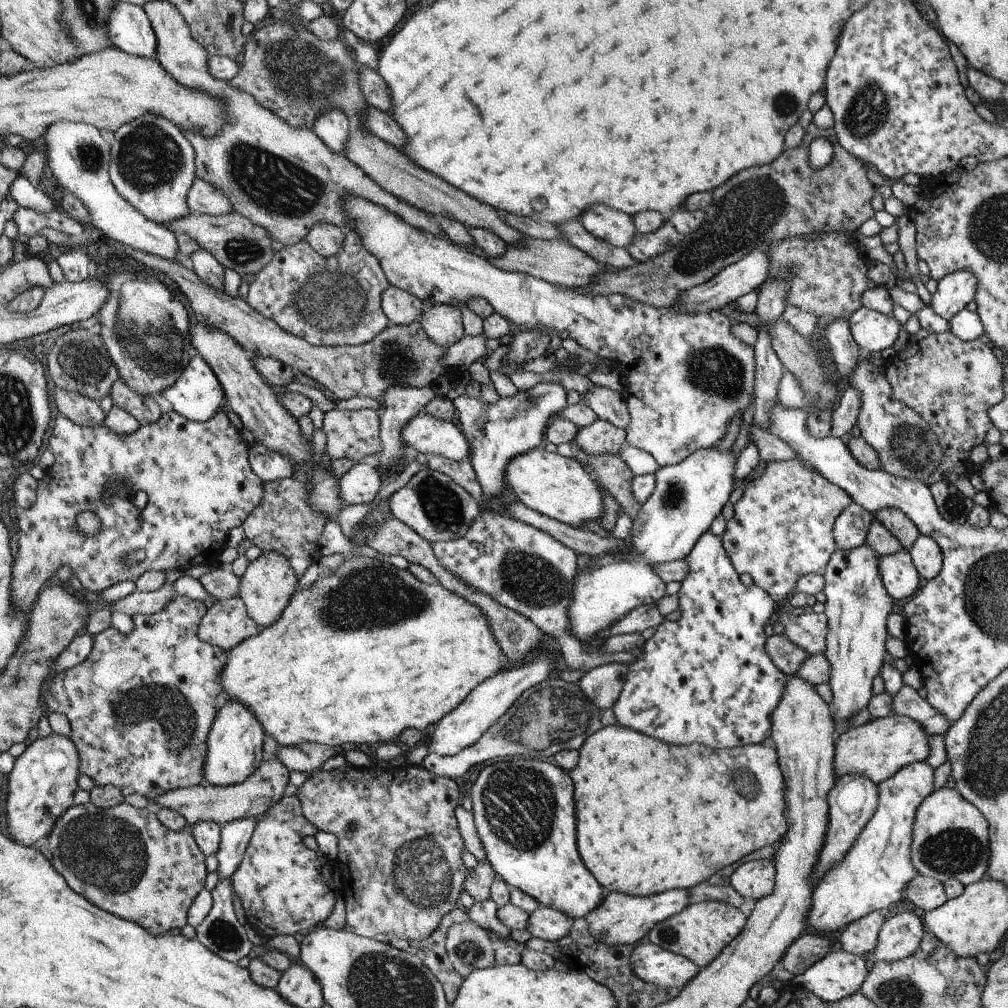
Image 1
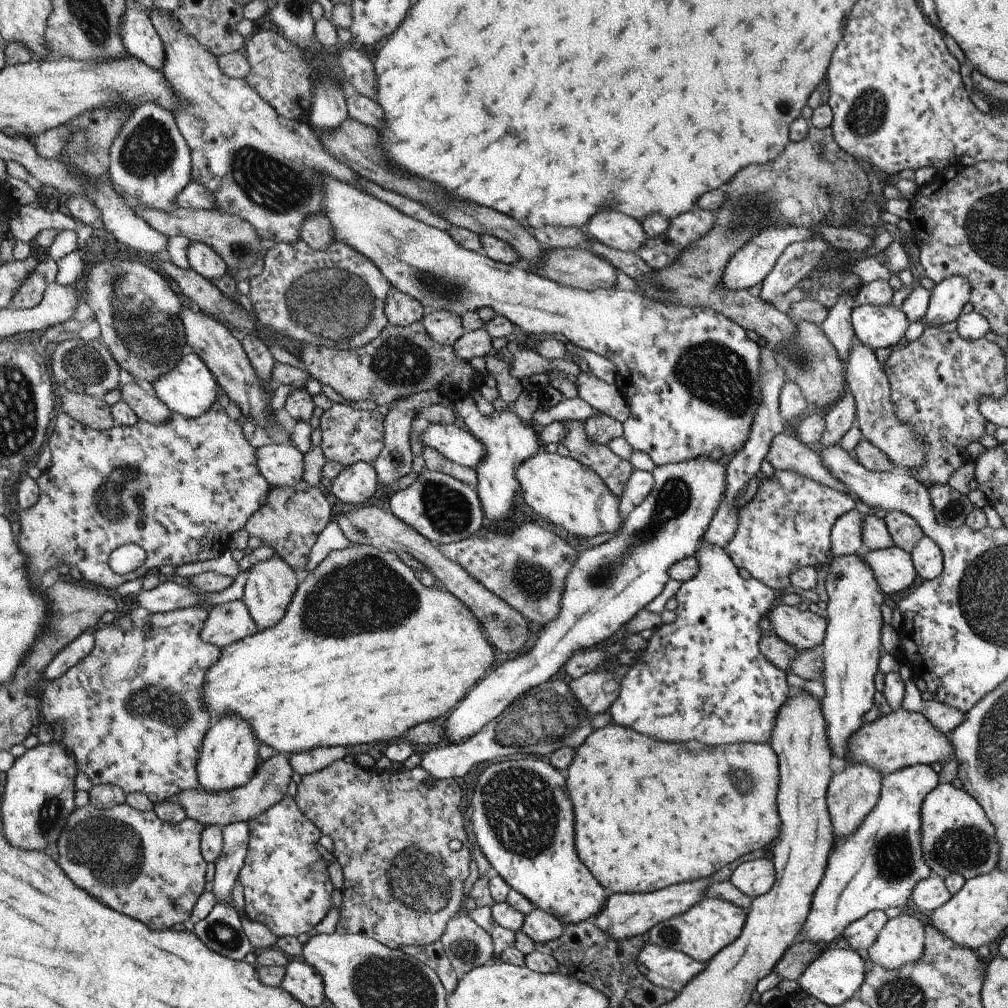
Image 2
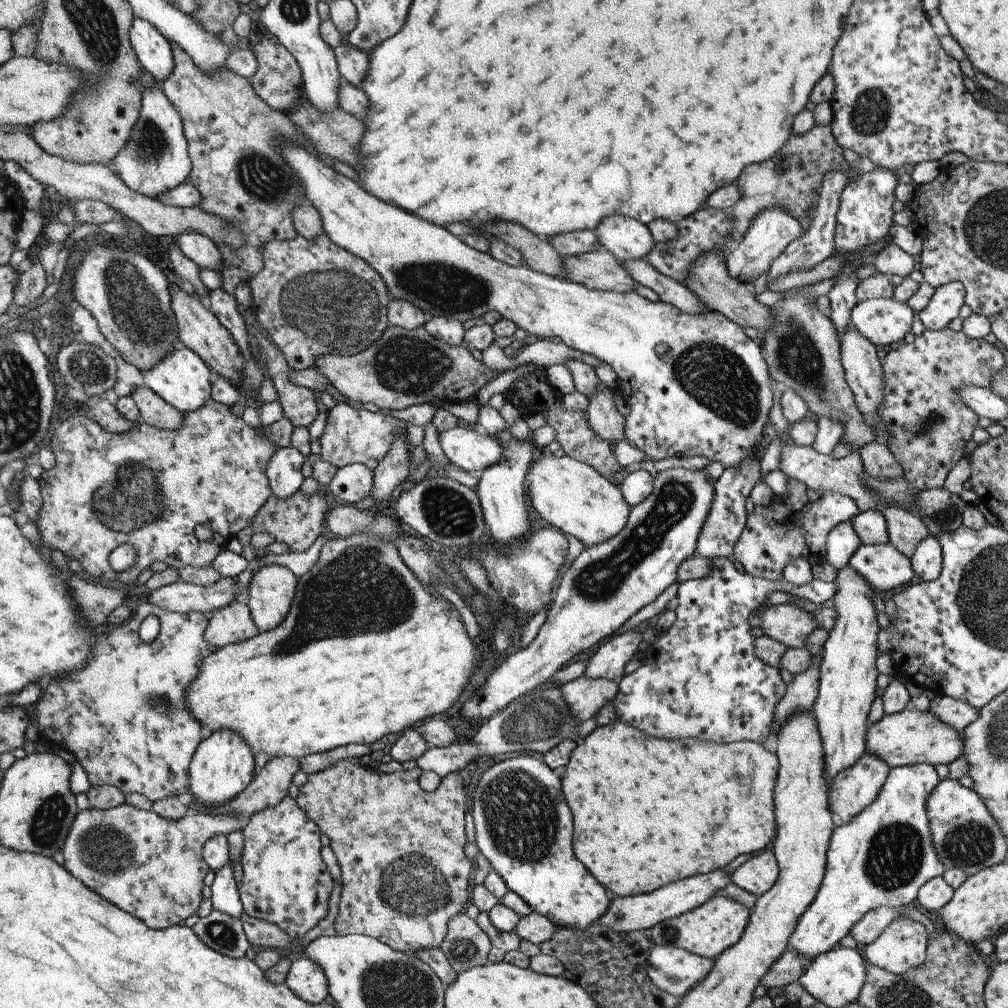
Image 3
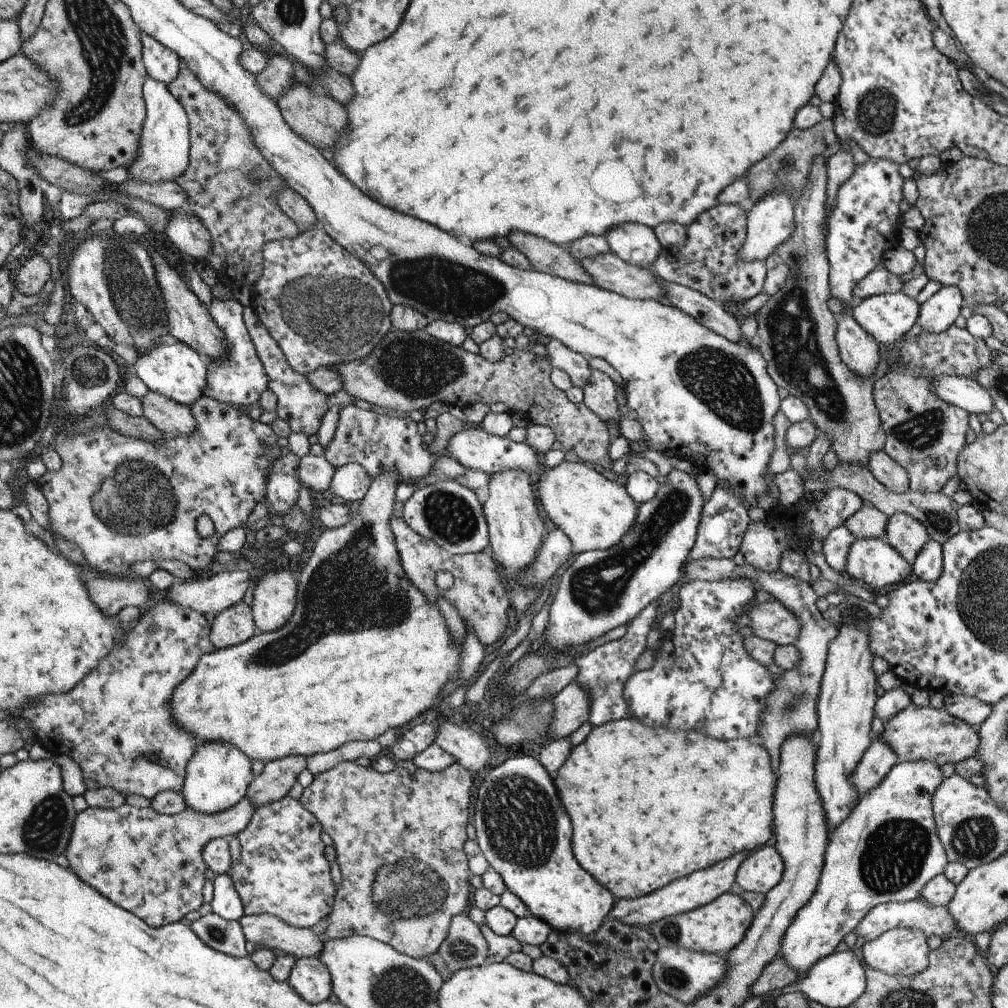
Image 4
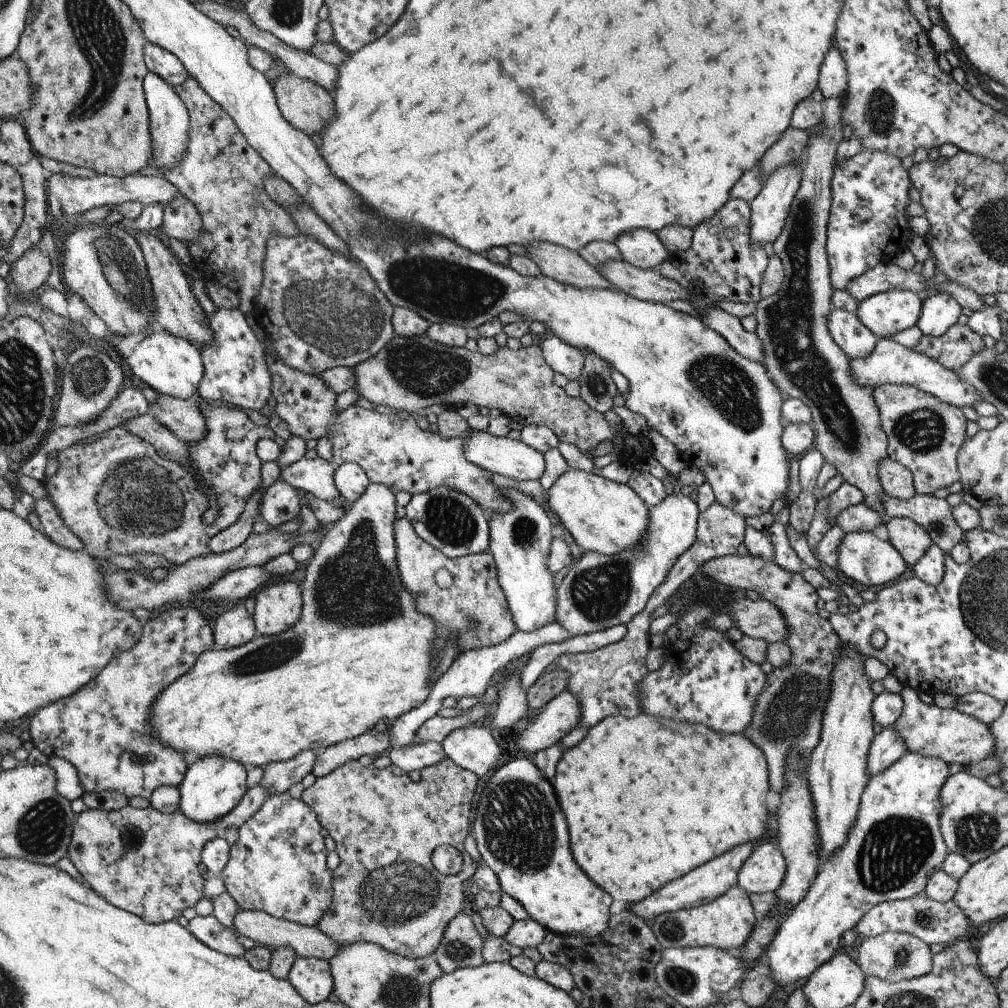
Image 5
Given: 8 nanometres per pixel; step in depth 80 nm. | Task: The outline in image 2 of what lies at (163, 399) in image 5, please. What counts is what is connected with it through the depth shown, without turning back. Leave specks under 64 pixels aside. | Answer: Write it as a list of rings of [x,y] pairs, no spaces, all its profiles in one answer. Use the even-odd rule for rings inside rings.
[[[136,383],[123,384],[120,392],[121,400],[137,413],[140,421],[153,425],[167,424],[170,421],[169,408],[157,396],[150,396]]]

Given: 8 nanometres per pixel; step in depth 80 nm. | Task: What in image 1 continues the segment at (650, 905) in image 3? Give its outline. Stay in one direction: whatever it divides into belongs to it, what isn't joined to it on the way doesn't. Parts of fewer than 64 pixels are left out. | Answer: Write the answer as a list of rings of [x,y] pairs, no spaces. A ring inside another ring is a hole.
[[[674,889],[649,897],[637,897],[612,891],[606,893],[603,901],[584,918],[592,936],[597,941],[604,944],[632,944],[635,946],[638,942],[646,939],[647,934],[655,924],[666,920],[669,916],[674,916],[684,910],[689,902],[689,890]]]

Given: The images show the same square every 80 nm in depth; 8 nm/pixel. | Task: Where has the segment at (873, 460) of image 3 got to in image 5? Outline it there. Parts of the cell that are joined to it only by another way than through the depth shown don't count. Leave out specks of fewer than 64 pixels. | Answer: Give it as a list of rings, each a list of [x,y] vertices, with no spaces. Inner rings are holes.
[[[886,457],[879,464],[879,481],[886,494],[908,500],[916,494],[913,474],[903,464]]]

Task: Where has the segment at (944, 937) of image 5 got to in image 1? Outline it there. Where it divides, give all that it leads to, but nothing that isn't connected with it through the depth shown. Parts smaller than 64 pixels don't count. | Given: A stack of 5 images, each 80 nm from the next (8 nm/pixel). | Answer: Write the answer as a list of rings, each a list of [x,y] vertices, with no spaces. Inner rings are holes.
[[[878,911],[870,912],[858,920],[852,921],[839,939],[842,949],[856,956],[864,956],[876,948],[879,931],[886,918]]]

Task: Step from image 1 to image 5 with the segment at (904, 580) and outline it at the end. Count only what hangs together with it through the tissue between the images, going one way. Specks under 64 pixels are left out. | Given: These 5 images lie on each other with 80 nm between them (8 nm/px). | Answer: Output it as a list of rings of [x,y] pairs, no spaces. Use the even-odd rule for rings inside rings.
[[[871,532],[847,533],[839,545],[837,569],[846,576],[871,588],[881,588],[890,580],[898,581],[904,574],[907,562],[889,540],[880,540]]]

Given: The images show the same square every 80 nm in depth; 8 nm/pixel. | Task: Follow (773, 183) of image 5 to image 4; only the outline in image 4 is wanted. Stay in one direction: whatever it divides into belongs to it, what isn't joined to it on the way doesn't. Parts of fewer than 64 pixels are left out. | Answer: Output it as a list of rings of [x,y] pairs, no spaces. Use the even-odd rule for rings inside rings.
[[[783,189],[774,191],[753,204],[747,214],[747,235],[744,244],[737,252],[739,261],[742,263],[765,262],[768,256],[775,255],[777,248],[793,235],[795,229],[793,205],[791,195]]]

